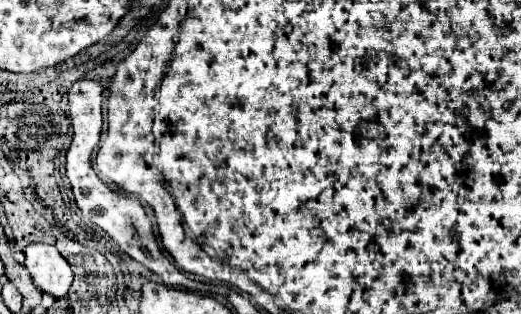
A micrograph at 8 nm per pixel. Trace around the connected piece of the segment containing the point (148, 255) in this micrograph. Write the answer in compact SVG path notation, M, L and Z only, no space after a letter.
M79 80L68 91L68 102L69 116L71 116L71 124L73 124L73 142L67 150L65 168L67 168L67 178L71 182L75 202L79 206L79 210L83 212L83 216L87 220L91 220L93 224L97 224L99 228L103 228L125 254L129 254L133 260L147 266L151 272L159 274L163 278L163 284L173 286L173 288L195 290L195 282L191 282L187 276L183 276L183 272L173 264L173 260L169 260L167 256L161 254L157 240L151 232L151 220L147 218L139 200L135 200L131 196L117 196L115 192L111 192L111 188L107 184L101 182L101 178L91 168L91 154L93 154L93 148L99 144L99 136L101 136L103 86L93 80Z

